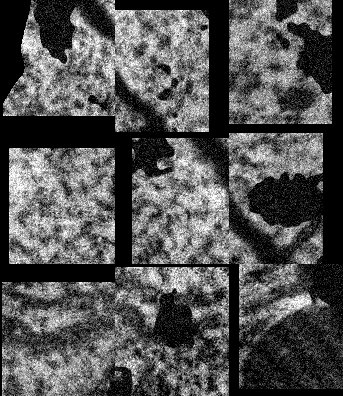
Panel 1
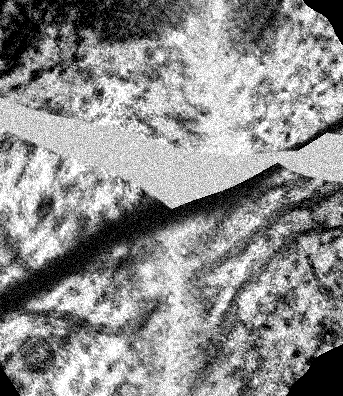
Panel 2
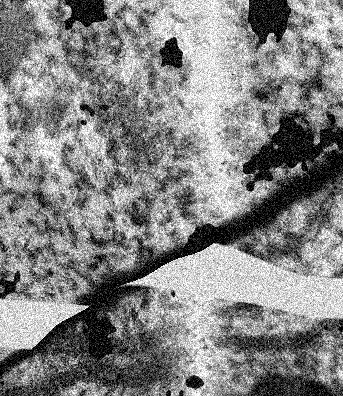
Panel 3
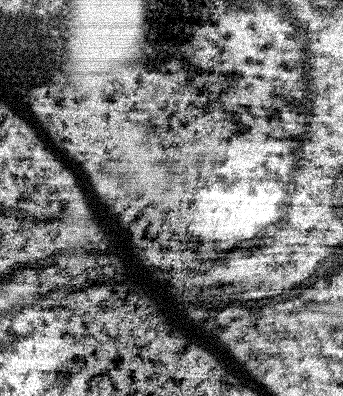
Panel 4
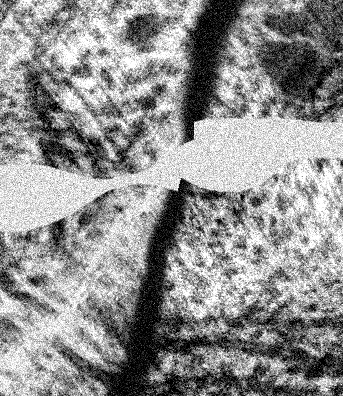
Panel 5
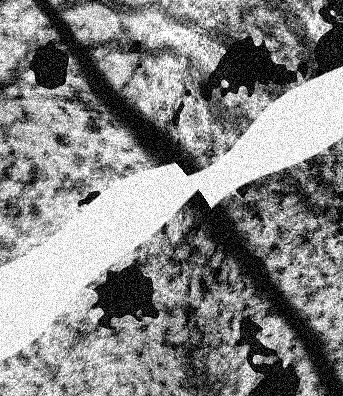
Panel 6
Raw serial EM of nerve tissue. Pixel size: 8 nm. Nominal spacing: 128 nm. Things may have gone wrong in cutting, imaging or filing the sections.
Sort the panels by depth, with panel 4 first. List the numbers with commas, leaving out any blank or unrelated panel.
4, 2, 5, 3, 6, 1

